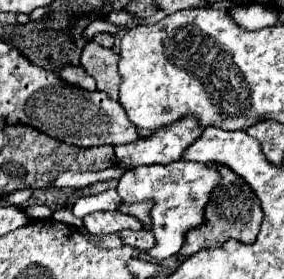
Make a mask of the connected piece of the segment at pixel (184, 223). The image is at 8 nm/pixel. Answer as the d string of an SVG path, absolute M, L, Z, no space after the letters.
M175 161L169 165L133 167L119 179L117 193L123 203L153 201L151 207L151 231L155 235L155 247L149 251L153 259L167 259L177 255L185 243L187 231L199 227L205 221L205 207L211 199L213 189L221 183L221 175L215 165L197 161Z

